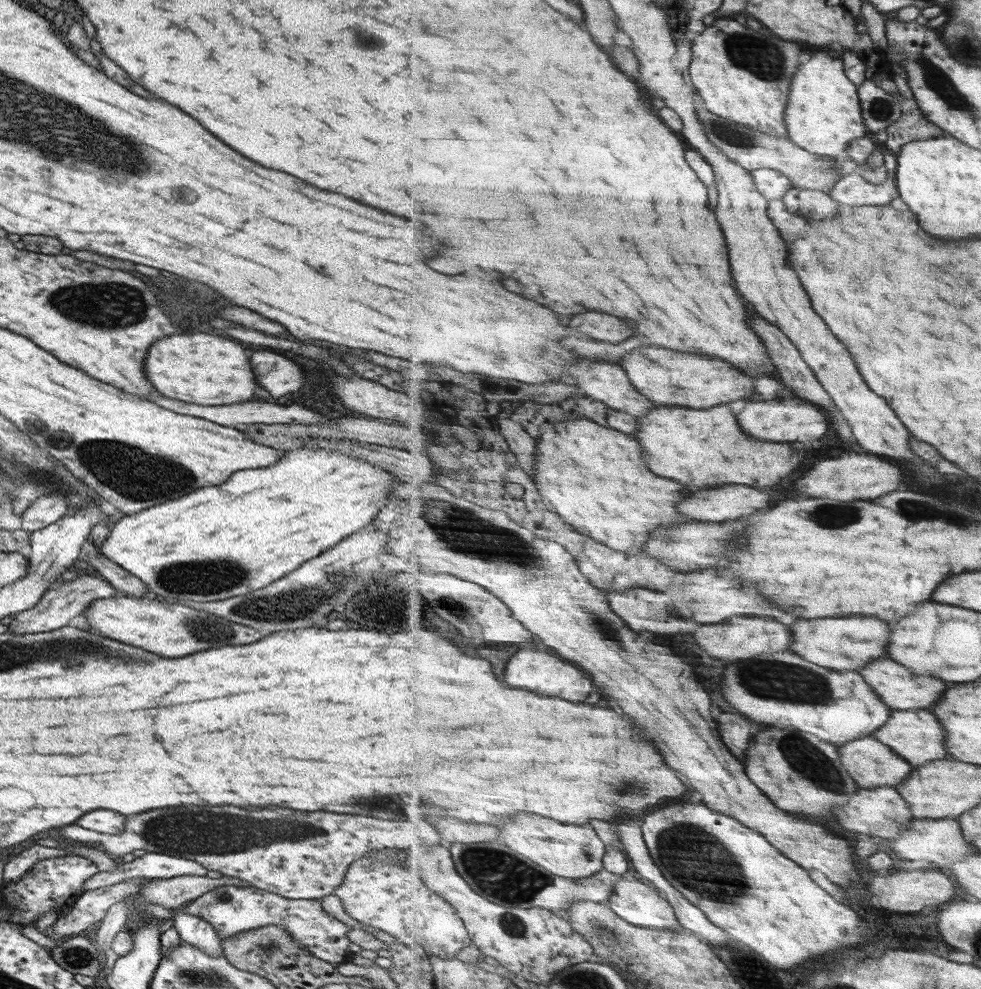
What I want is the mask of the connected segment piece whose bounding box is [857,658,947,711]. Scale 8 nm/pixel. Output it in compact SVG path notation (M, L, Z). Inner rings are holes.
M881 658L877 662L871 662L865 670L857 670L862 675L865 674L866 681L873 686L873 690L879 695L890 707L897 710L914 710L919 708L931 708L935 706L941 696L947 690L947 682L933 678L933 676L917 676L909 668L901 666L895 660Z

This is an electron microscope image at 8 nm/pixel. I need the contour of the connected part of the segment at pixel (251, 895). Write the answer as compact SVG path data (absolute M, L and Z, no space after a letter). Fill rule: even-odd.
M219 886L213 890L209 890L206 894L199 896L199 898L191 901L189 904L176 910L177 914L183 912L183 914L189 914L189 916L195 916L195 918L201 918L205 922L209 922L209 926L213 926L215 934L220 939L230 937L233 934L239 934L239 932L247 932L247 930L255 930L255 928L263 928L263 926L281 926L287 934L292 936L292 941L295 941L298 945L301 945L303 950L307 950L313 958L317 960L323 960L323 962L336 965L339 963L345 963L350 961L351 954L348 950L349 939L346 937L349 927L345 926L330 916L320 906L320 900L293 900L289 898L282 898L277 894L269 894L265 890L259 890L253 887L237 887L237 886Z

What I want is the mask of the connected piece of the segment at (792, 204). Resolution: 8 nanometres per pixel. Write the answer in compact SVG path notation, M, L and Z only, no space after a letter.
M792 188L783 198L786 210L790 213L801 212L815 220L825 220L837 214L838 203L829 194L818 190L799 190Z

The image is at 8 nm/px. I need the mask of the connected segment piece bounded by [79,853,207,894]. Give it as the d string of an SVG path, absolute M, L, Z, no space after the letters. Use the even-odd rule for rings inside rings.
M144 853L134 858L131 862L117 863L113 870L97 871L91 878L88 878L81 892L91 891L111 885L127 879L166 879L176 876L191 875L205 876L205 870L200 864L192 860L185 860L179 857L167 856L159 853Z

